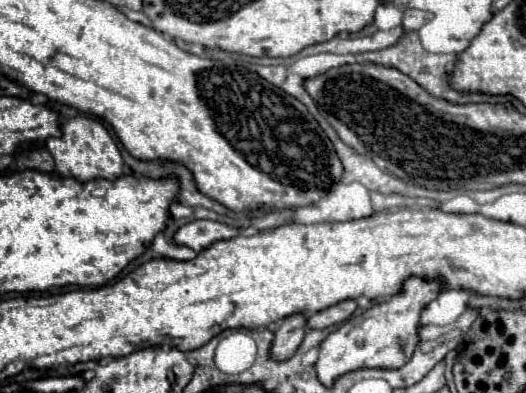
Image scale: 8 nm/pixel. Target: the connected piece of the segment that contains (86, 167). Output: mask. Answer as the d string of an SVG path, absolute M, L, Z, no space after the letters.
M76 116L72 120L68 120L66 124L62 124L62 136L48 138L46 146L48 146L50 154L54 156L56 172L64 178L74 178L78 182L90 182L96 178L116 180L118 176L122 176L124 162L122 162L116 142L112 140L108 130L100 122L96 122L88 116Z

